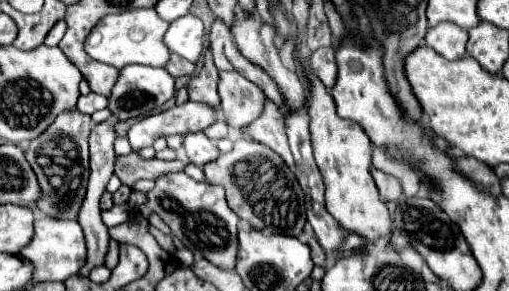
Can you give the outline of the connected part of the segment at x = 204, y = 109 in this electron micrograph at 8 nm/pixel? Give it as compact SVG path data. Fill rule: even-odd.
M185 102L181 106L173 106L161 114L147 116L139 122L135 122L129 128L129 142L131 148L137 152L141 148L153 146L153 142L159 136L171 136L171 134L191 134L201 132L209 124L215 122L217 110L209 108L201 102Z

